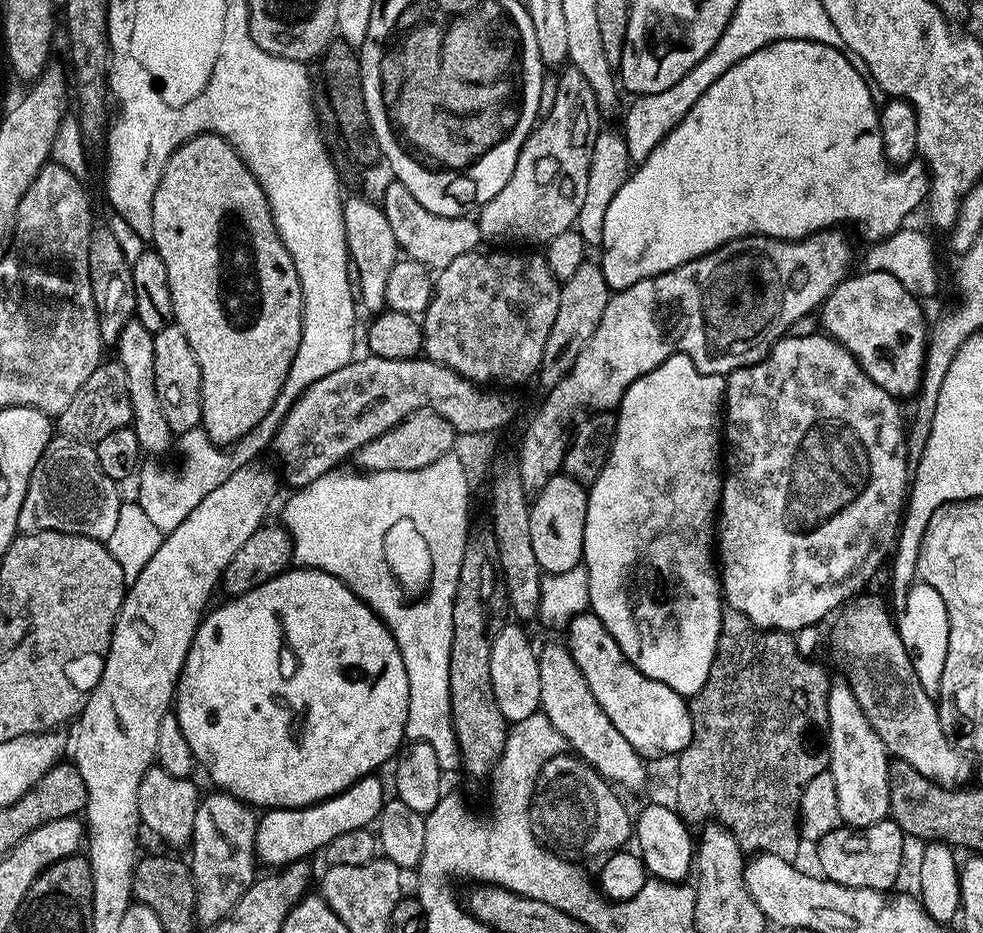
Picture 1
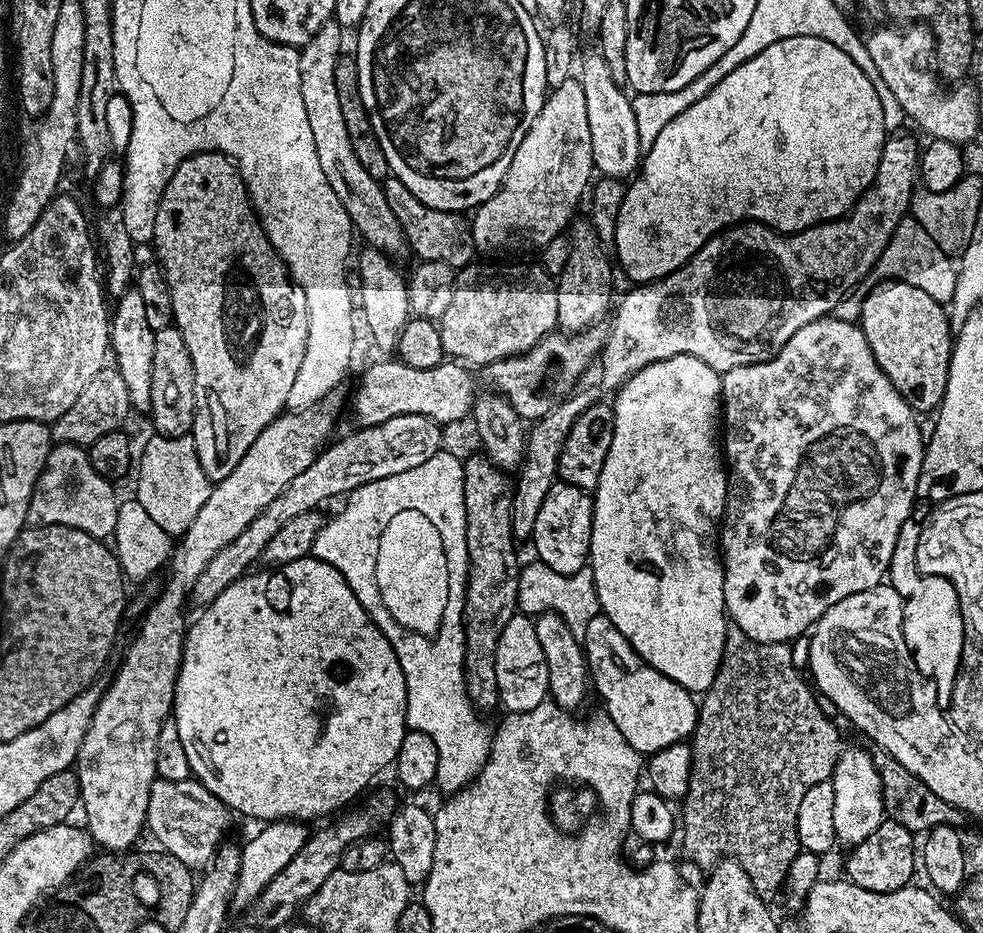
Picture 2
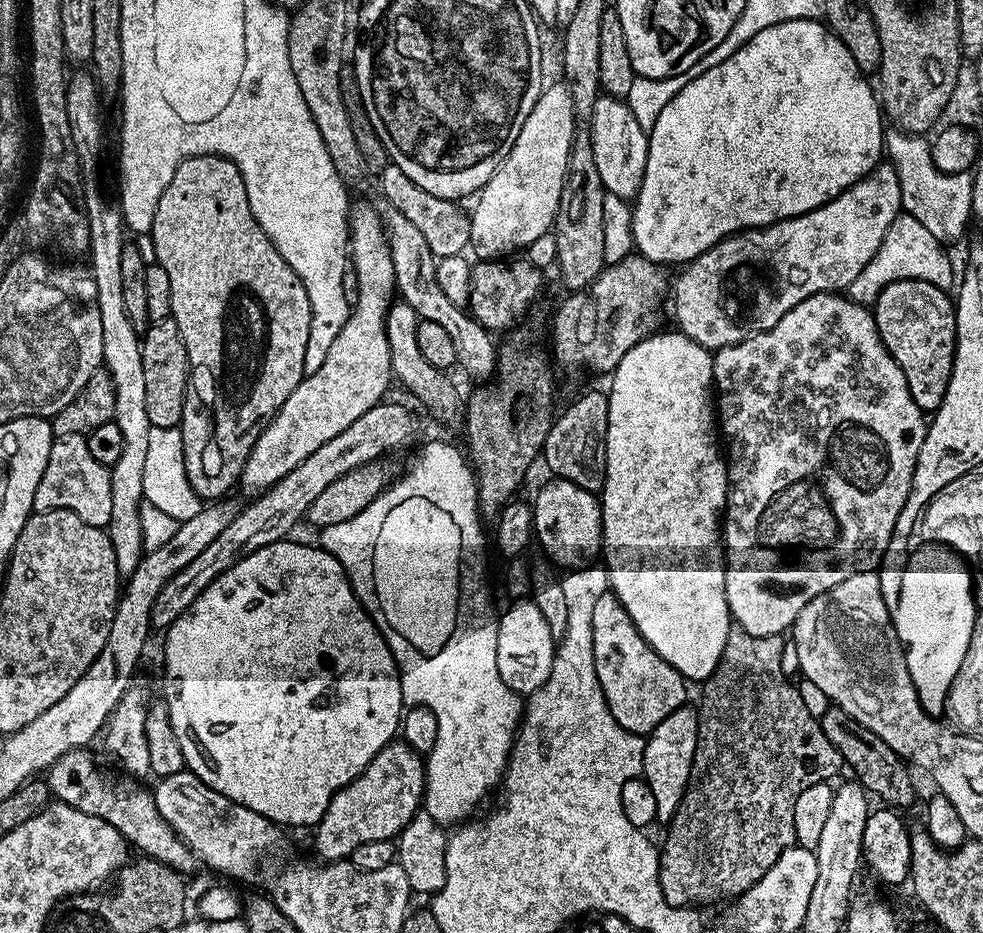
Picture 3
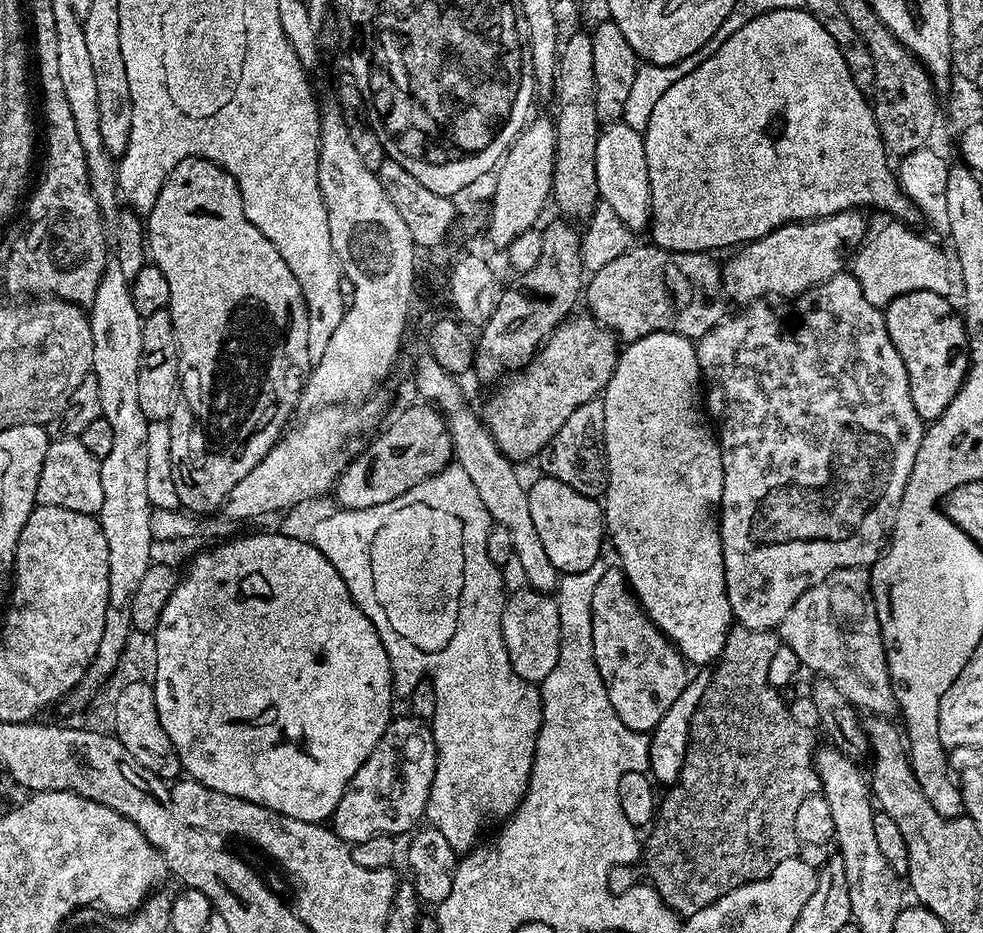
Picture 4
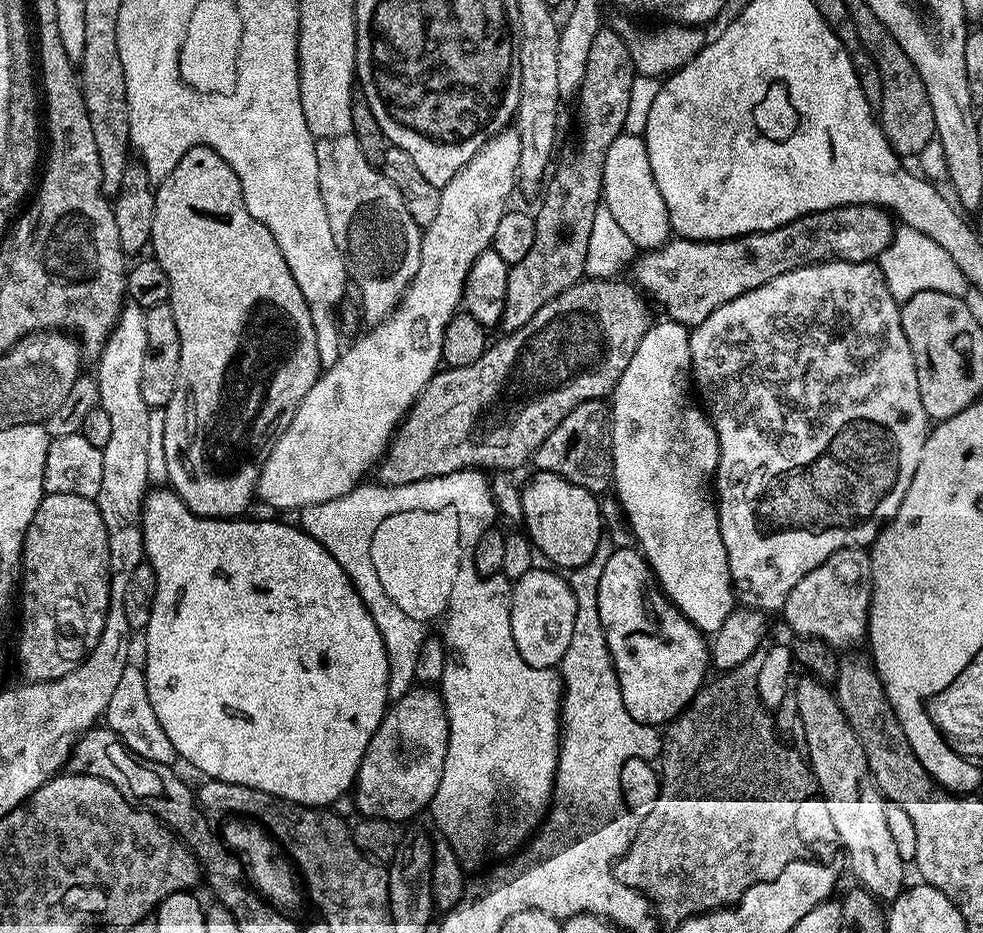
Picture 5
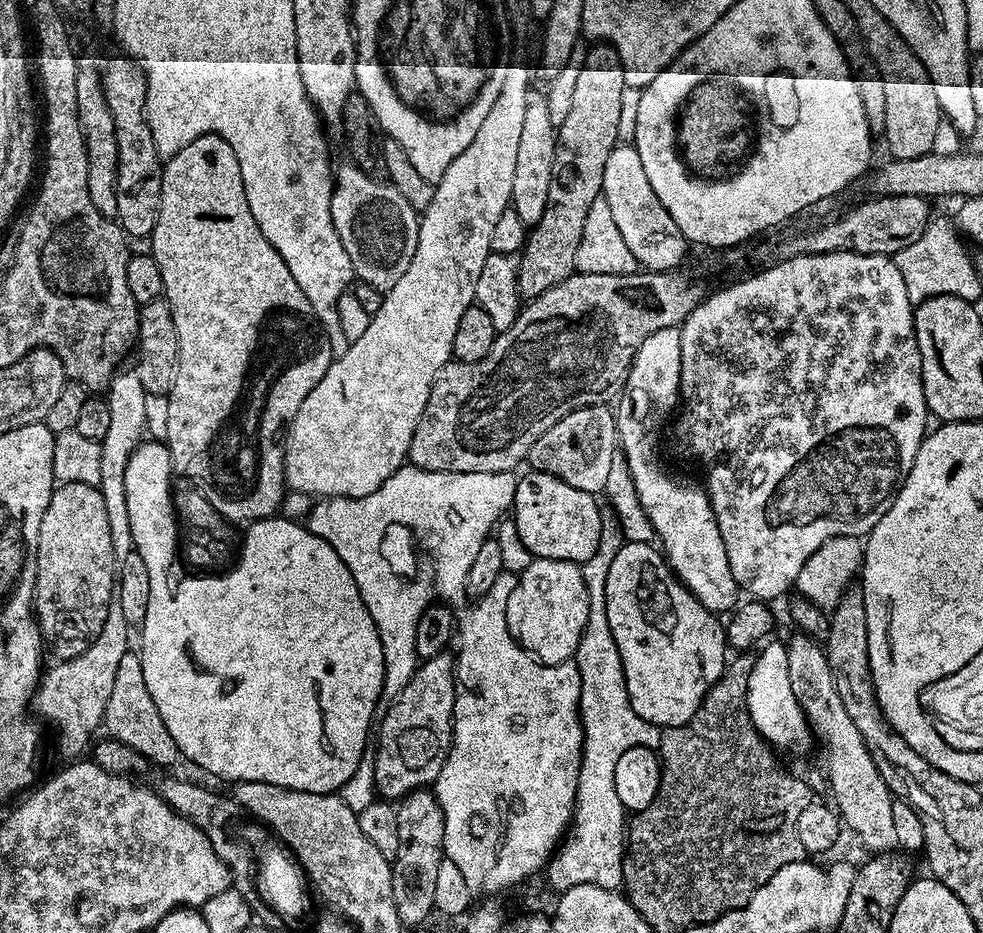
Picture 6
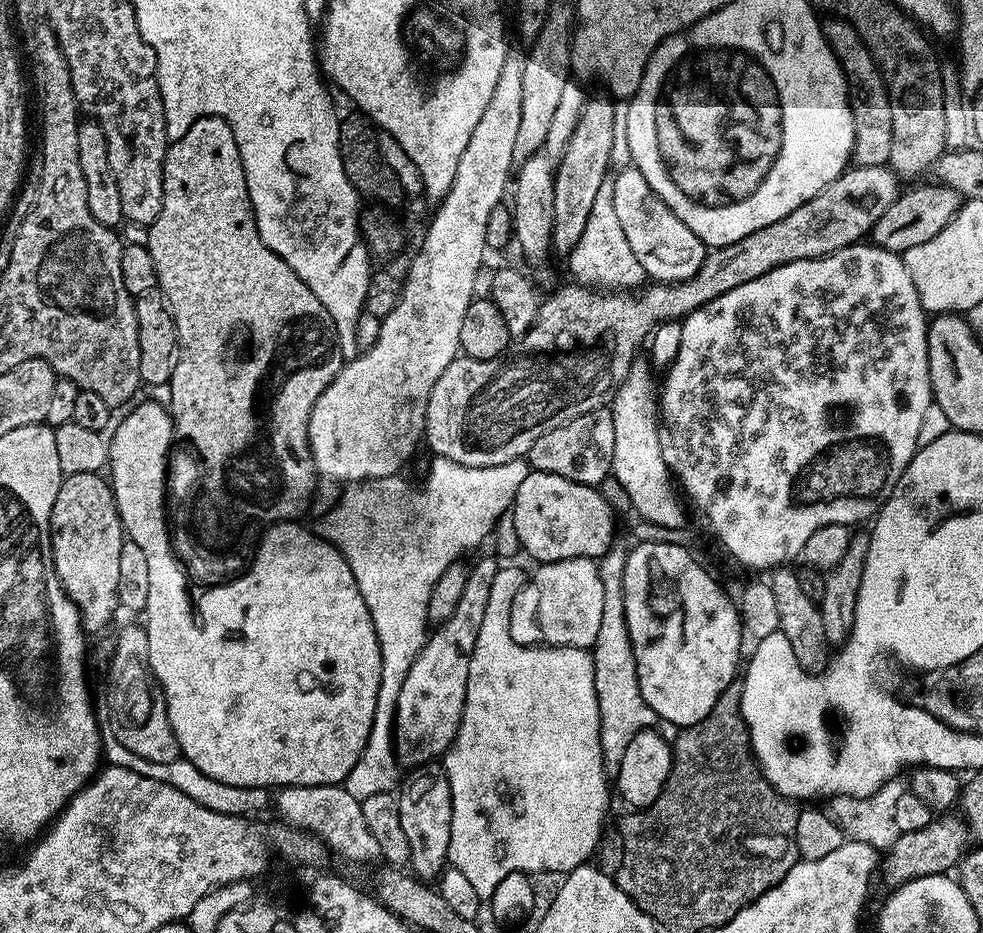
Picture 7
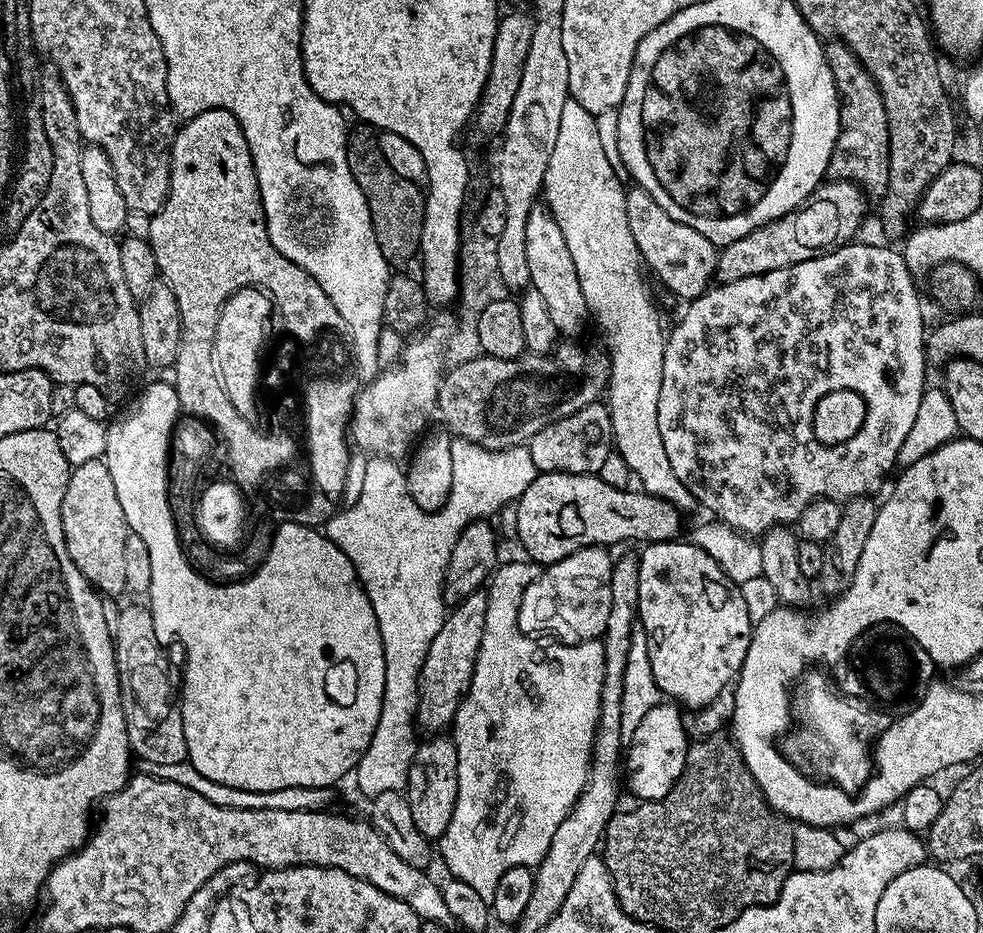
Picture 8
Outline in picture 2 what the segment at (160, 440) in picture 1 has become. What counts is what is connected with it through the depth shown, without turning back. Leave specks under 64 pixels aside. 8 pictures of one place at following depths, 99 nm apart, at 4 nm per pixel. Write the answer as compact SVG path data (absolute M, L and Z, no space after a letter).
M129 286L125 292L115 297L114 307L110 312L108 339L110 352L114 357L114 367L122 374L126 382L126 390L130 390L130 402L135 411L151 413L150 374L154 374L154 338L156 329L150 326L146 319L146 305L142 294L134 286Z

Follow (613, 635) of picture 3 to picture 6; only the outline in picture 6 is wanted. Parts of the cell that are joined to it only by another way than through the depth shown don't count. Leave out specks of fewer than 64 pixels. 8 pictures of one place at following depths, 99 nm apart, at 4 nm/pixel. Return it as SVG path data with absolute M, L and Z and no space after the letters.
M629 539L620 547L618 554L614 554L614 562L610 562L610 570L606 573L606 619L610 622L610 634L614 634L614 642L618 646L618 654L622 658L622 670L626 678L626 694L630 698L630 706L634 710L634 714L638 714L638 718L657 725L661 729L673 728L682 726L696 713L702 698L706 698L708 691L716 685L718 678L724 672L726 667L725 625L719 624L716 621L719 620L717 613L706 610L706 606L702 606L702 602L698 602L696 595L676 577L675 572L664 559L663 551L656 546L651 548L650 545L643 544L640 540L643 539Z

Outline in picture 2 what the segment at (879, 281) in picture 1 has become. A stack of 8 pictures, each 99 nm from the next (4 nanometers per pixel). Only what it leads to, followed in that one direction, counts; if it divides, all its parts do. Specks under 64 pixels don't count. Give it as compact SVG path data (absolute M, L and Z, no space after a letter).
M884 278L880 283L867 289L868 297L860 304L860 329L866 334L866 342L870 342L870 350L882 366L886 378L900 392L900 397L908 403L913 412L935 413L944 400L948 371L952 361L952 346L954 329L945 305L939 304L926 290L918 286L910 286L906 280L899 278Z

